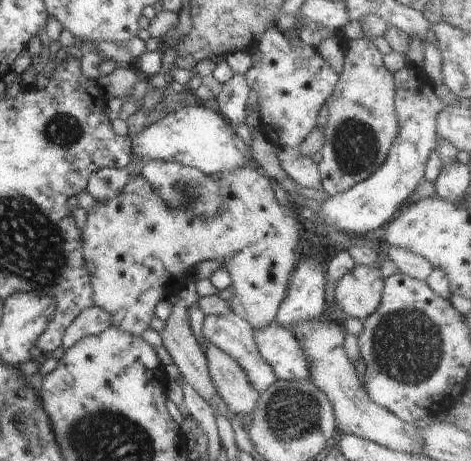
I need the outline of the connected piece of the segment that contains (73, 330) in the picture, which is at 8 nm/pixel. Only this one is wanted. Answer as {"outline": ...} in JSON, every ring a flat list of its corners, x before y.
{"outline":[[92,306,84,309,62,336,62,346,67,350,79,339,88,337,88,335,99,336,102,331,112,327,112,319,102,307]]}

